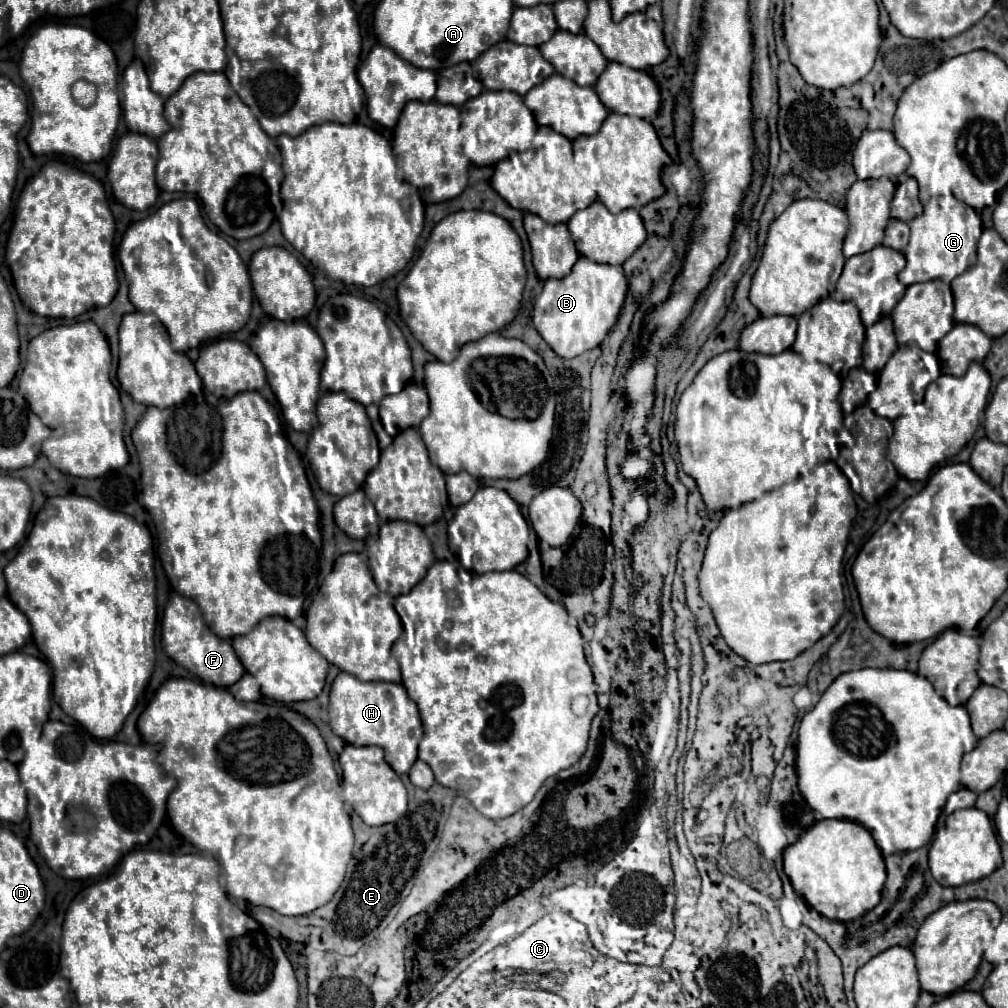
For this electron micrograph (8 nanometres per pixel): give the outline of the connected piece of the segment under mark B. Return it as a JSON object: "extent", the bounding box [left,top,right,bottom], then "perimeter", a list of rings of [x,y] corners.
{"extent":[534,257,628,359],"perimeter":[[[586,257],[576,261],[564,279],[548,279],[534,303],[534,327],[558,357],[572,359],[598,347],[614,327],[624,305],[628,281],[622,267],[594,263]]]}

